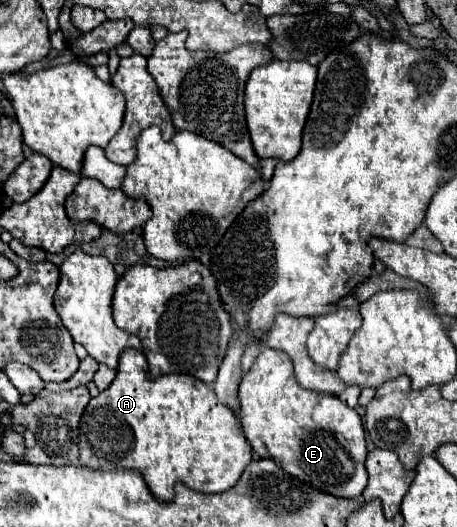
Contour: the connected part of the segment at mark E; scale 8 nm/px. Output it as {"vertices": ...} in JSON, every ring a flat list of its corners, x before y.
{"vertices":[[266,347,256,357,250,371,244,375,244,379,240,383,238,401,240,401,240,423,244,429,244,435,246,435,248,443,252,445,252,449,260,457,280,463,280,467,286,473,298,477,300,481,304,481,324,493,330,493,336,497,346,497,346,499,354,499,354,497,362,495,362,491,368,483,368,473,364,469,368,451,366,451,366,437,364,437,364,427,362,427,360,415,334,395,316,393,316,391,308,391,308,389,300,387,294,377,292,361,286,353]]}

